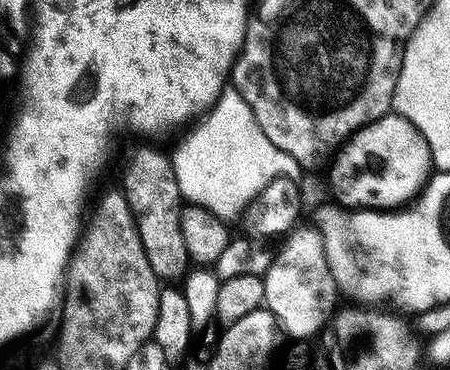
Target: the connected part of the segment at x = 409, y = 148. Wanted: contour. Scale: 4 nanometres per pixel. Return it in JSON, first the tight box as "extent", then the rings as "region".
{"extent":[328,112,434,210],"region":[[[396,112],[355,131],[332,155],[328,166],[329,186],[338,198],[334,199],[342,207],[366,210],[392,210],[406,205],[421,193],[434,169],[425,137],[411,120]]]}

